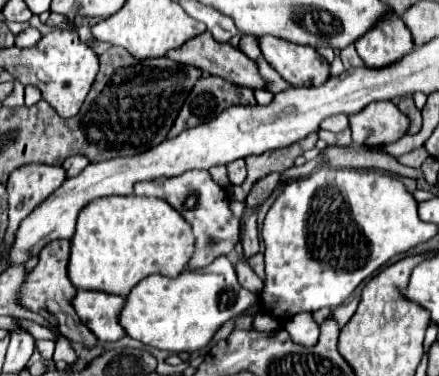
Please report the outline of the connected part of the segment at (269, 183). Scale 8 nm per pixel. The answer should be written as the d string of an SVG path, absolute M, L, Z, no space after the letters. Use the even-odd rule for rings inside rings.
M269 174L269 176L261 178L259 182L255 182L255 186L251 188L251 192L249 192L249 196L247 196L247 202L245 202L247 208L251 210L251 208L263 204L263 202L271 196L271 192L277 188L279 180L281 180L279 174Z

